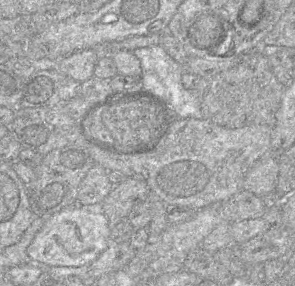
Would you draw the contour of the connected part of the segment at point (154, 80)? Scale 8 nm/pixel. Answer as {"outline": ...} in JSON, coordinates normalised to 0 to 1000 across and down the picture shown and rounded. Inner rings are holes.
{"outline":[[[542,157],[475,164],[451,175],[478,220],[478,276],[488,311],[546,339],[610,413],[688,416],[681,343],[661,315],[637,315],[617,294],[624,231],[590,210]]]}

